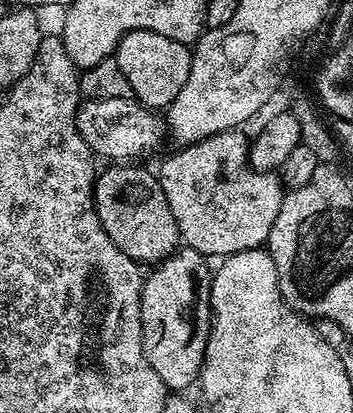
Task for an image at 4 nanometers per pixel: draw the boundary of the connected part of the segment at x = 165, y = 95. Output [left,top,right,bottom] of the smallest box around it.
[116,30,191,110]

